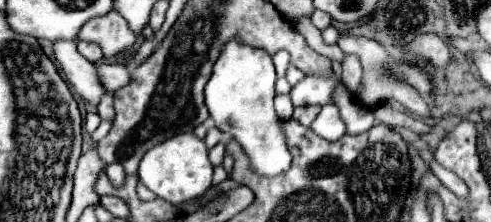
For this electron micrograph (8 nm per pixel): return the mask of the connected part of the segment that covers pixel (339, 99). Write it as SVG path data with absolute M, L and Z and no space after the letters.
M338 83L336 89L334 89L332 101L334 101L334 105L340 109L340 115L342 115L344 123L346 123L346 133L358 135L358 133L368 131L368 129L374 125L374 115L372 115L372 111L358 109L356 99L354 99L354 97L348 93L348 89L342 87L340 83Z

